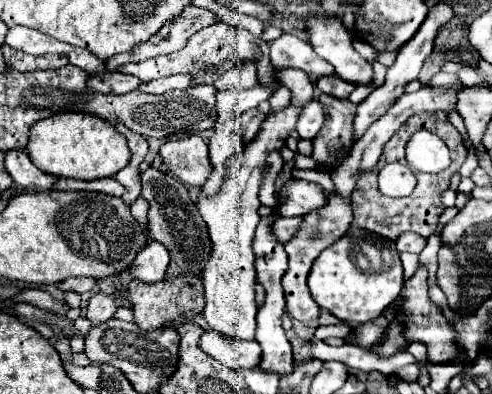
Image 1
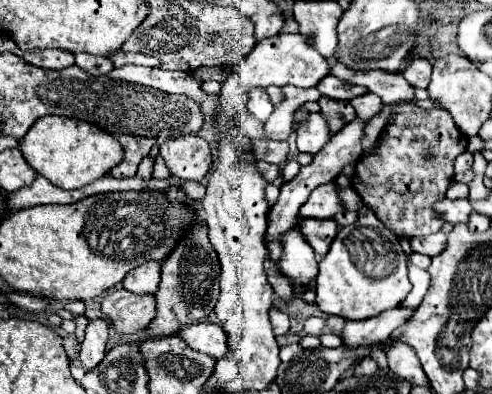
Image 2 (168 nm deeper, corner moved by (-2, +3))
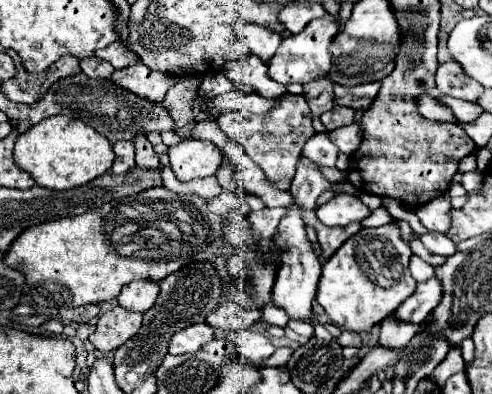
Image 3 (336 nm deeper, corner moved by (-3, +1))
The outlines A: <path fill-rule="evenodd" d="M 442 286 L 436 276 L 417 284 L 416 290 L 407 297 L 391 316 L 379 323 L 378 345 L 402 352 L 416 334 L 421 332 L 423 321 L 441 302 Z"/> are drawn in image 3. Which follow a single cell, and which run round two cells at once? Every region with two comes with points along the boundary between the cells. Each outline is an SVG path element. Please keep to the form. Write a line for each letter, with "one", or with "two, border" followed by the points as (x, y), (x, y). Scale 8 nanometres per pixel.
A: two, border (391, 316), (402, 322), (421, 325)

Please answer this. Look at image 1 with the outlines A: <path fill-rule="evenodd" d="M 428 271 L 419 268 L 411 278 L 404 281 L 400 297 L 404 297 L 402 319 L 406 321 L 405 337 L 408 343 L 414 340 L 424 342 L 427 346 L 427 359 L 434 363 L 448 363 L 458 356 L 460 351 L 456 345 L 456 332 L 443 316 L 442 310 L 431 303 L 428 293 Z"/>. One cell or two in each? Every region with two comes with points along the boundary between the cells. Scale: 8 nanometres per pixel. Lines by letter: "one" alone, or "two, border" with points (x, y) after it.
A: one

